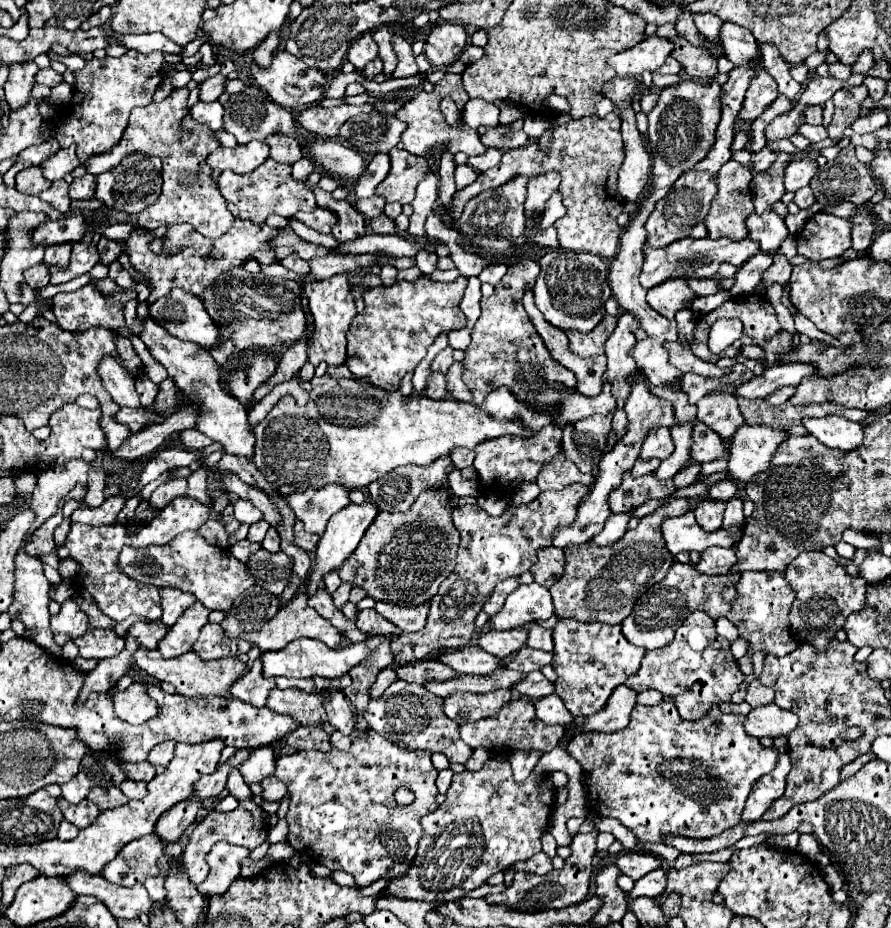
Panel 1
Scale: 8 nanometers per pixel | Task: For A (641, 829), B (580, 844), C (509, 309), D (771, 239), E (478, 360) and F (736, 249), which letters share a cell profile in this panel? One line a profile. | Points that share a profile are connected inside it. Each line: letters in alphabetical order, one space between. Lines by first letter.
A
B
C E
D
F

